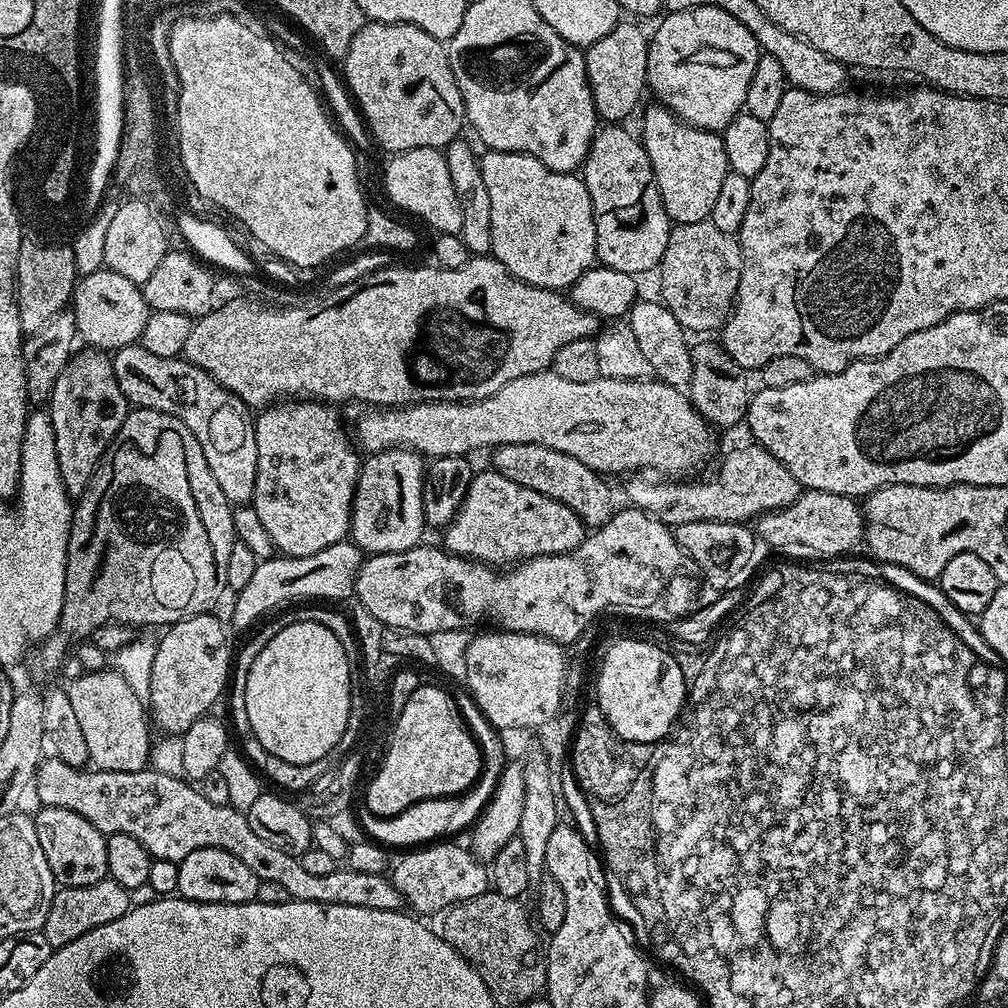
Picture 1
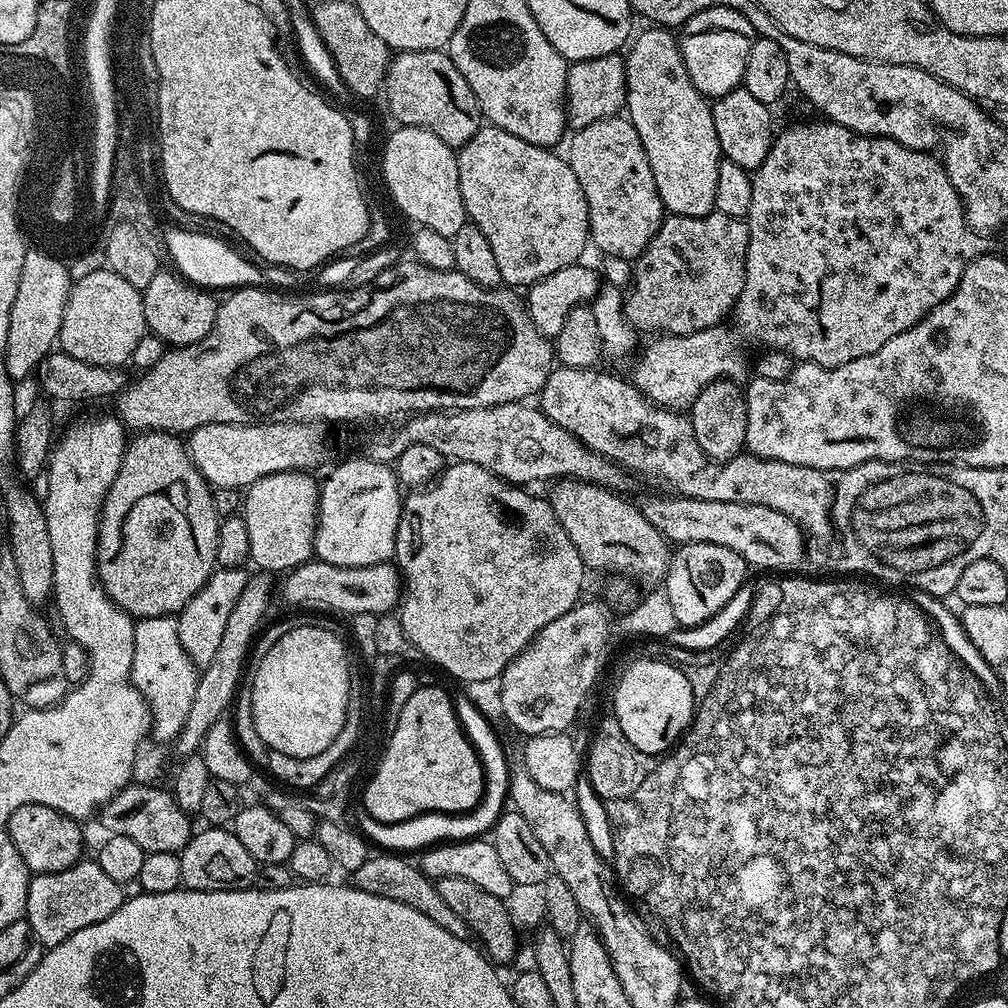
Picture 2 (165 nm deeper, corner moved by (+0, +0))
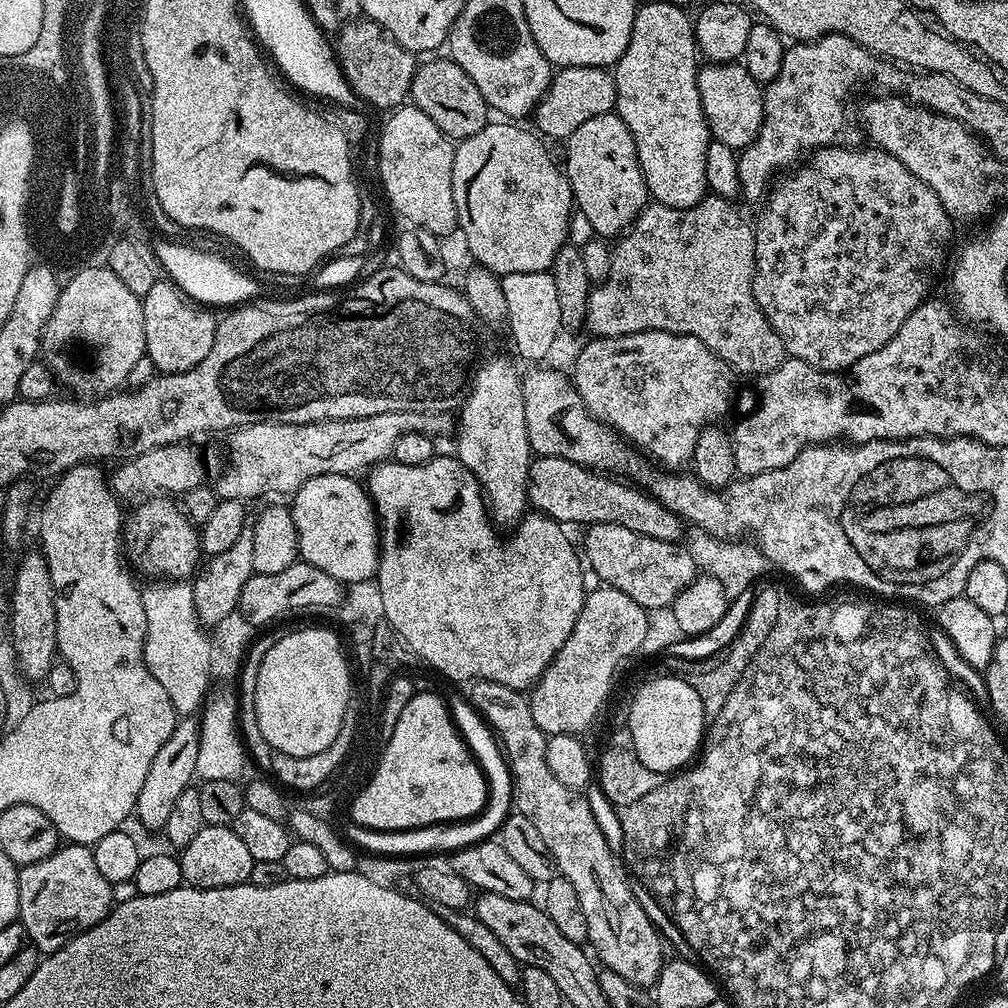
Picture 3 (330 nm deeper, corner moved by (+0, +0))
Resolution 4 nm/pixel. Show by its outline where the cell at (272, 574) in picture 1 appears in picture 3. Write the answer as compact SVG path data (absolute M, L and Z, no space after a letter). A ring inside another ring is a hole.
M184 718L176 723L170 738L162 742L162 750L158 750L158 758L150 762L150 770L146 773L146 782L142 782L142 790L138 790L138 802L134 813L135 819L140 819L140 824L150 831L159 833L166 826L166 818L170 818L170 813L174 810L174 802L197 779L195 766L197 765L198 748L199 748L200 726L195 719Z

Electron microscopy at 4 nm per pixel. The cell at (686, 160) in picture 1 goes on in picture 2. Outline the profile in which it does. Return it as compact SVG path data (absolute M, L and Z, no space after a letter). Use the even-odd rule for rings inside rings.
M648 26L638 36L631 41L624 56L627 119L632 121L634 130L638 130L638 138L642 138L642 150L646 150L646 158L650 158L650 170L654 170L654 182L665 209L674 216L704 216L716 206L714 185L718 182L718 166L722 159L718 130L714 130L712 105L709 97L703 96L694 82L690 82L675 31L663 26Z

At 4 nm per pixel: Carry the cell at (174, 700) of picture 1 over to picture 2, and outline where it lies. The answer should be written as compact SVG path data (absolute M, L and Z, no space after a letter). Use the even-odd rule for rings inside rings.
M217 567L208 580L208 584L185 608L180 609L176 625L178 626L178 638L186 650L186 654L192 659L197 669L207 668L210 662L214 662L214 654L218 654L218 646L222 642L222 634L226 630L226 621L234 610L234 602L242 598L242 590L246 590L250 576L244 568Z

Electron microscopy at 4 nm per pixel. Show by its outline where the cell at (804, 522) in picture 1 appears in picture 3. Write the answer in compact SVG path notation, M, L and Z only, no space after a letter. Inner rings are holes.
M536 456L533 459L528 467L528 502L539 515L559 520L565 526L617 524L636 535L670 541L679 541L686 530L685 521L666 510L666 506L647 491L611 475L583 468L561 456Z

